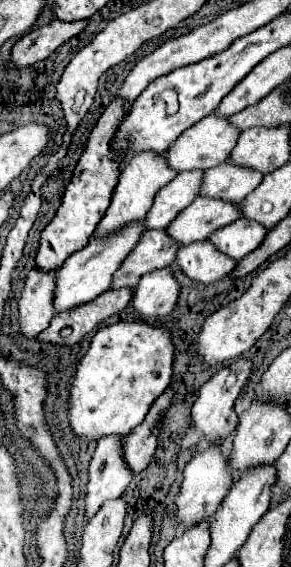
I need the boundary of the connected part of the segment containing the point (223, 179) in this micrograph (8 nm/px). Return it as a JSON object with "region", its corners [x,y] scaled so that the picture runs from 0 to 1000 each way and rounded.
{"region":[[[756,289],[742,296],[722,296],[701,303],[694,321],[694,346],[763,349],[784,356],[825,356],[880,325],[893,325],[907,310],[887,303],[866,303],[866,296],[811,296],[811,289]]]}

